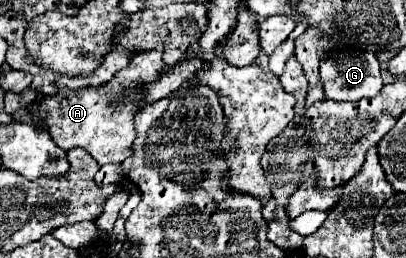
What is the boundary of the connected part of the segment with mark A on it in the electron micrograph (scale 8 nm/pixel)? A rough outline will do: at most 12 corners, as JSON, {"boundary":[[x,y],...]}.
{"boundary":[[161,48],[105,86],[63,90],[31,108],[63,150],[97,164],[131,156],[137,108],[111,100],[153,82]]}

